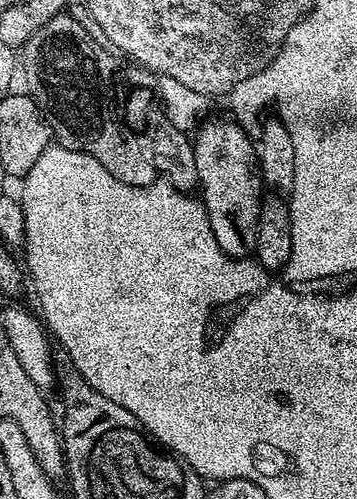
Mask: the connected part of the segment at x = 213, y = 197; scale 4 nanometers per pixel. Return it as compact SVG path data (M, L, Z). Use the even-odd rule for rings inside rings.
M208 118L199 125L192 145L200 179L198 188L204 191L202 203L208 212L214 238L218 238L218 246L222 246L229 258L248 258L253 255L258 234L258 214L266 192L261 179L258 148L253 137L251 140L247 134L246 128L235 119Z

